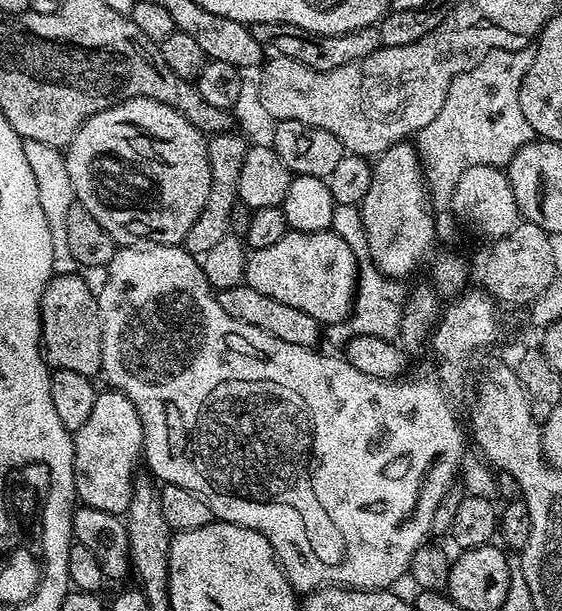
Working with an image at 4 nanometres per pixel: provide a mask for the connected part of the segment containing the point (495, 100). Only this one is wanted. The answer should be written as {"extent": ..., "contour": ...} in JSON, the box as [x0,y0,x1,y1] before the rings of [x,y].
{"extent":[418,47,535,209],"contour":[[[535,47],[518,50],[494,50],[466,74],[458,74],[450,82],[446,102],[438,110],[438,118],[418,134],[418,151],[428,185],[430,200],[437,209],[447,209],[459,179],[471,167],[503,169],[522,146],[534,139],[530,122],[522,115],[518,90],[526,70],[534,62]]]}

